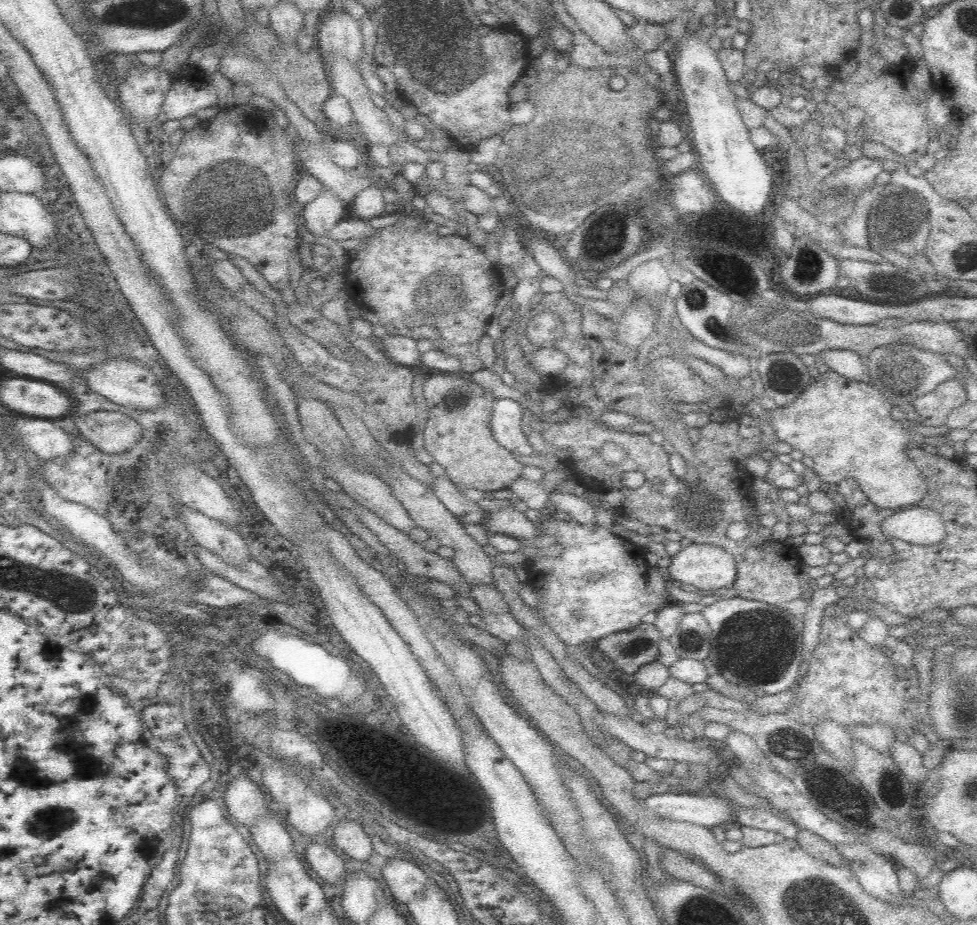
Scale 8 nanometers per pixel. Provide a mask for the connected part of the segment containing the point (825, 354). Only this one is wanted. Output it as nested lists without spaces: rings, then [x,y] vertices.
[[[840,349],[822,350],[815,355],[816,359],[821,359],[828,365],[829,370],[837,372],[848,380],[856,381],[861,381],[868,371],[860,357],[854,351]]]

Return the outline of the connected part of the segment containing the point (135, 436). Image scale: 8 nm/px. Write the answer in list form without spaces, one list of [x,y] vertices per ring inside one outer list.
[[[98,410],[76,420],[80,442],[90,440],[98,450],[106,454],[120,454],[131,450],[142,436],[140,424],[127,414]]]

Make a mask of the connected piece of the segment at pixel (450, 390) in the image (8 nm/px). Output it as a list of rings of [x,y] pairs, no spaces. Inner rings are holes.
[[[461,370],[457,373],[434,371],[423,384],[423,395],[429,408],[428,418],[423,422],[422,427],[426,454],[432,455],[433,462],[437,462],[444,468],[446,476],[454,484],[464,484],[468,489],[475,488],[482,492],[506,489],[521,476],[522,469],[525,467],[517,460],[518,456],[503,448],[492,434],[490,417],[497,399],[493,391],[494,386],[485,389]]]

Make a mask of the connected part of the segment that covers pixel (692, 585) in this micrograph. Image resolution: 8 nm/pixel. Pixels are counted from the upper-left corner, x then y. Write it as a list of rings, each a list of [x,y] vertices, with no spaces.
[[[688,544],[682,546],[681,550],[671,557],[669,575],[672,580],[678,580],[683,587],[697,590],[718,590],[718,588],[731,587],[737,577],[736,559],[727,550],[711,544]]]

